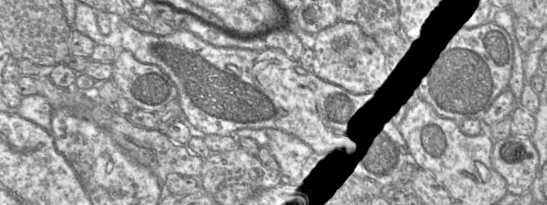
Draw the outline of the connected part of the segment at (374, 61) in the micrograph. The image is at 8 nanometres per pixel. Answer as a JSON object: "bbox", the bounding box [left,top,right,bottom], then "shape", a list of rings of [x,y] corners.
{"bbox":[311,21,388,93],"shape":[[[338,21],[315,35],[312,48],[314,60],[311,72],[318,78],[340,86],[351,93],[361,93],[372,89],[388,88],[388,74],[384,70],[385,53],[375,40],[367,36],[355,23]]]}

